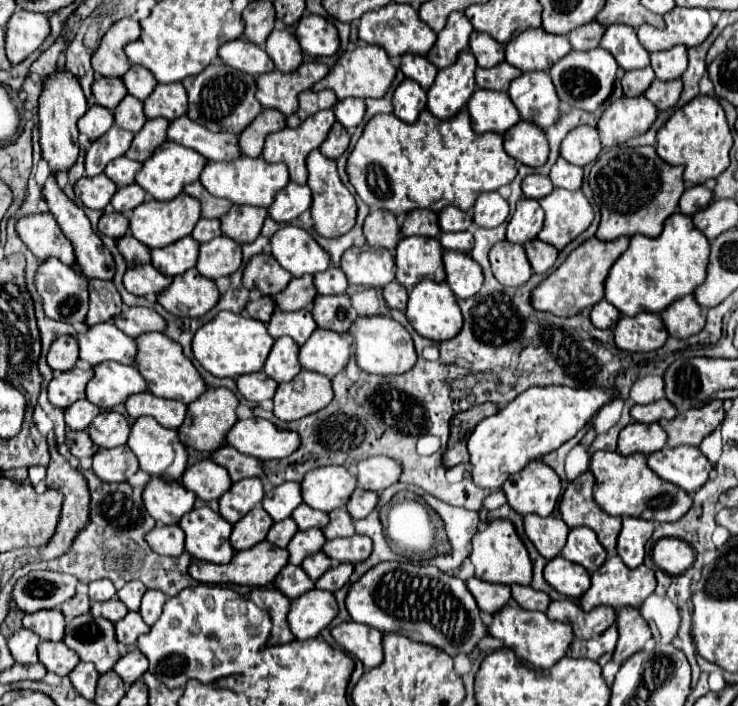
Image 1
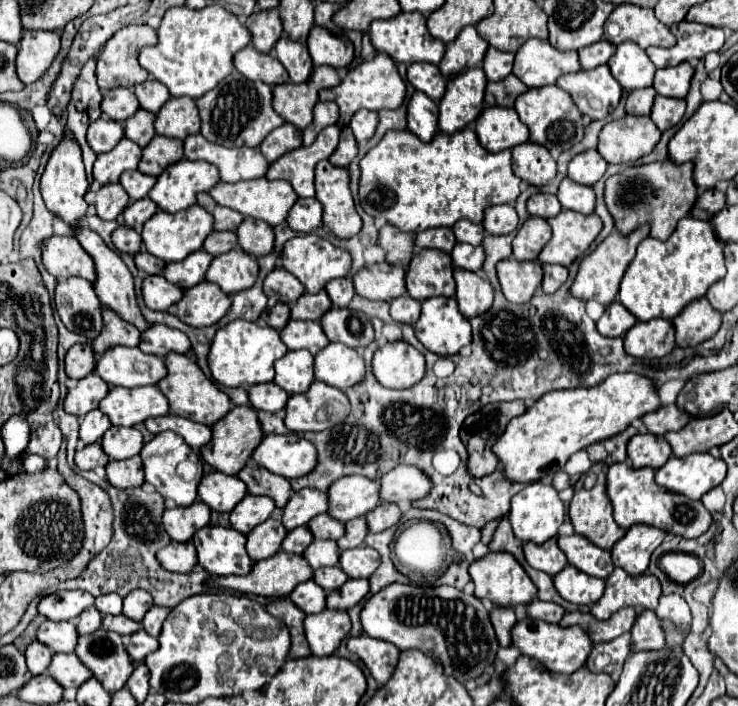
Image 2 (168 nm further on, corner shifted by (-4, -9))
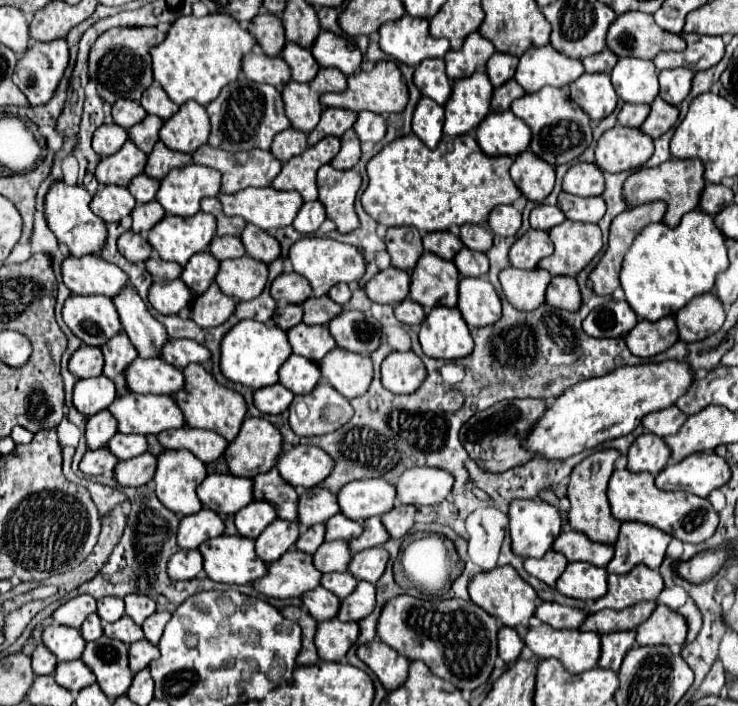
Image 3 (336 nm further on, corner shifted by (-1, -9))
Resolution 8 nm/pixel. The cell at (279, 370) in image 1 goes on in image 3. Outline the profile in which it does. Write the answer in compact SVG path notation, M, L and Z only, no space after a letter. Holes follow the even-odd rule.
M291 355L287 363L283 363L283 367L279 369L279 381L295 395L309 395L317 387L319 379L319 365L299 355Z

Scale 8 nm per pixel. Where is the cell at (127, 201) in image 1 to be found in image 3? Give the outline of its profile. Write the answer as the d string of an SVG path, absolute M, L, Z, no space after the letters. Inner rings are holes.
M149 201L147 205L137 205L131 217L133 217L131 229L139 235L145 235L153 225L157 225L165 217L165 209L157 201Z

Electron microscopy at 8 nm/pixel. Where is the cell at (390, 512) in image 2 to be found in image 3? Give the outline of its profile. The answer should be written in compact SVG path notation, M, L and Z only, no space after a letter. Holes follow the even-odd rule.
M397 505L381 519L383 519L383 525L387 527L387 531L391 531L391 537L401 539L401 537L409 535L409 531L415 523L417 511L419 511L417 505Z

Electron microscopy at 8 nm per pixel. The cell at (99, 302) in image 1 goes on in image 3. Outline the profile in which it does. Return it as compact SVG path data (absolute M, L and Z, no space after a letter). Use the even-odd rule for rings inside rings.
M117 335L115 339L111 339L111 343L105 343L101 347L103 355L105 355L105 371L103 375L109 377L119 395L127 395L127 381L125 381L125 369L133 363L133 359L137 357L135 347L131 347L131 341L127 339L127 335Z

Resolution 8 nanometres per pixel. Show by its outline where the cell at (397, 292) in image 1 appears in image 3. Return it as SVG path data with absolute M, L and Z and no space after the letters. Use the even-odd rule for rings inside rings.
M405 299L405 301L401 301L399 305L395 305L395 317L401 321L401 323L405 323L405 325L421 325L423 323L423 319L425 319L425 309L419 305L419 303L415 303L415 301L411 301L411 299Z

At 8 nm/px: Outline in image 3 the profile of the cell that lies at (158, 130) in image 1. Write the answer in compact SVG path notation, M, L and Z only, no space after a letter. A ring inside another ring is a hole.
M161 141L155 145L155 151L149 155L145 173L153 179L163 179L171 169L177 167L185 167L191 163L191 155L183 155L183 153L175 153L171 149L167 149Z

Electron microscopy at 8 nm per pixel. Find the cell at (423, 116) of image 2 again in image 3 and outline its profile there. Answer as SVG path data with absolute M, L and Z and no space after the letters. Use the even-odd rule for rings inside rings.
M421 97L413 115L413 133L429 149L435 149L443 137L443 107L427 97Z

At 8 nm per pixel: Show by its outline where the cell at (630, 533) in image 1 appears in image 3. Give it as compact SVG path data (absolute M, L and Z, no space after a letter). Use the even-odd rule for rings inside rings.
M625 521L621 523L621 531L615 541L615 555L607 565L607 571L627 573L639 563L659 569L671 539L671 535L659 531L657 527L639 521Z

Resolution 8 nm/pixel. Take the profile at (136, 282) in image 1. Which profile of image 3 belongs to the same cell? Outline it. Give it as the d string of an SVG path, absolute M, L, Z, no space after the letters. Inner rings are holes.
M155 281L149 289L149 303L163 315L177 315L193 301L191 289L181 281Z

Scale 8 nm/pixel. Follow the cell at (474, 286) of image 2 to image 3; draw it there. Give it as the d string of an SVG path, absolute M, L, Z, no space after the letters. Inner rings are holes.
M465 277L459 283L459 305L463 319L471 329L487 327L501 317L501 299L485 277Z

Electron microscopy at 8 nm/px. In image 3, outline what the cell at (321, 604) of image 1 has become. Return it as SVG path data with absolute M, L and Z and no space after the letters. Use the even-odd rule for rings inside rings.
M339 619L323 621L317 627L315 645L323 661L341 661L359 637L357 623L343 623Z

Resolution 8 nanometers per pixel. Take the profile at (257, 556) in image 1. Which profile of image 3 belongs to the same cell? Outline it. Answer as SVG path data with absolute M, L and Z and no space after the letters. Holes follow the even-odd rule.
M295 547L269 567L271 575L267 575L267 579L259 579L259 583L253 583L255 589L267 597L301 597L321 585L323 573L315 569L313 555L303 553Z

